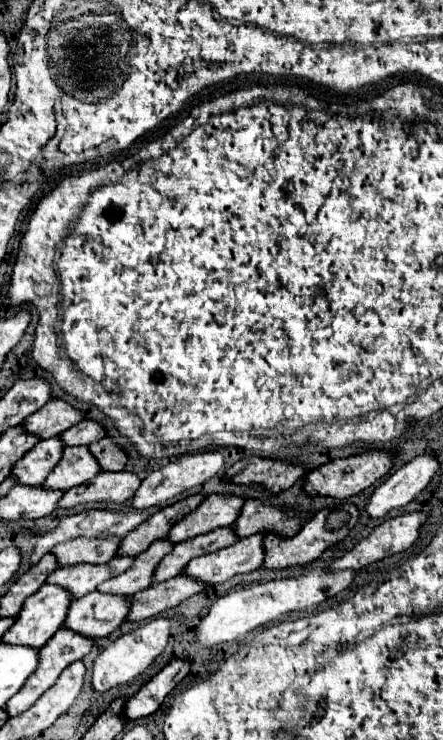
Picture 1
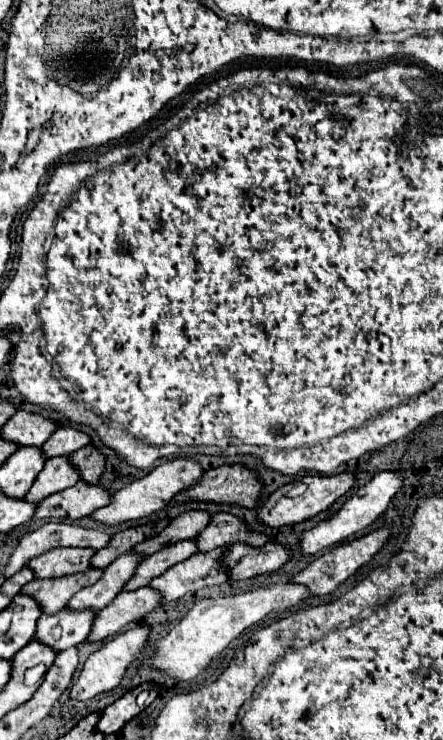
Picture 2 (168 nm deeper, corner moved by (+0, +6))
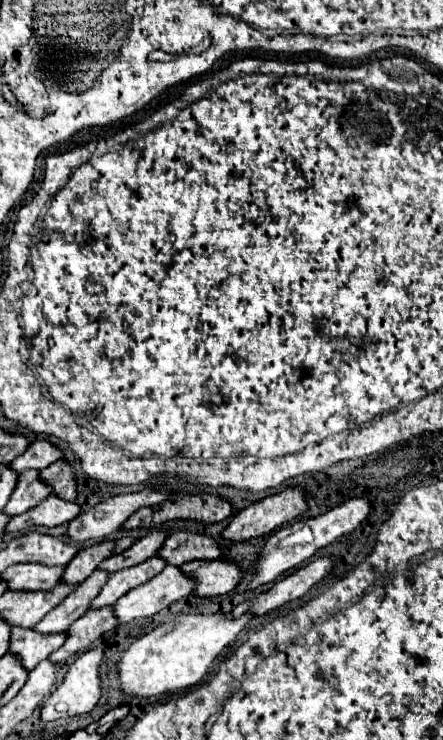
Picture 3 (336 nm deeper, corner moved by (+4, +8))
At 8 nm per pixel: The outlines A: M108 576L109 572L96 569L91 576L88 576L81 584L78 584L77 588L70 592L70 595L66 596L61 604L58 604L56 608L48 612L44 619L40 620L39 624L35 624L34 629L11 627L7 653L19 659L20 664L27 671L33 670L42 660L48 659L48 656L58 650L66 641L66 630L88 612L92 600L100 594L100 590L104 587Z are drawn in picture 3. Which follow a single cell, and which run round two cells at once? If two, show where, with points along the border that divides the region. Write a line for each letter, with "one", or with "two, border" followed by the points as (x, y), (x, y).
A: two, border (32, 629), (42, 633), (65, 633)

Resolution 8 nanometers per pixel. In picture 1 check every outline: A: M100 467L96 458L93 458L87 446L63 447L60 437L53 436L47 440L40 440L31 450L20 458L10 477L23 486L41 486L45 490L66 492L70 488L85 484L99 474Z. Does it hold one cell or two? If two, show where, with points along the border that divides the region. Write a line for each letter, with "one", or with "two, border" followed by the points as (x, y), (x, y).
A: two, border (64, 447), (58, 461), (43, 479), (41, 485)

